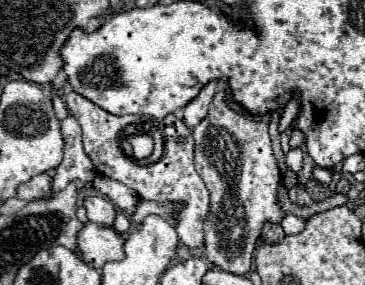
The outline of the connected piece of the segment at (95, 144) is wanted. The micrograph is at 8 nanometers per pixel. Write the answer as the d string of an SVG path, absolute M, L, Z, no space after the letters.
M75 91L67 93L65 103L67 103L69 113L79 121L79 125L83 129L85 153L93 161L97 173L135 189L141 199L157 201L157 203L183 203L183 209L173 211L175 231L179 235L179 241L189 249L203 247L203 221L205 221L207 211L209 211L209 191L207 191L203 179L199 177L199 173L195 171L195 165L193 165L191 129L185 127L185 123L177 115L167 115L159 123L159 129L163 131L163 137L165 137L163 159L153 163L153 165L137 165L131 157L127 157L123 153L123 149L119 145L119 133L127 125L131 125L131 117L111 115Z

